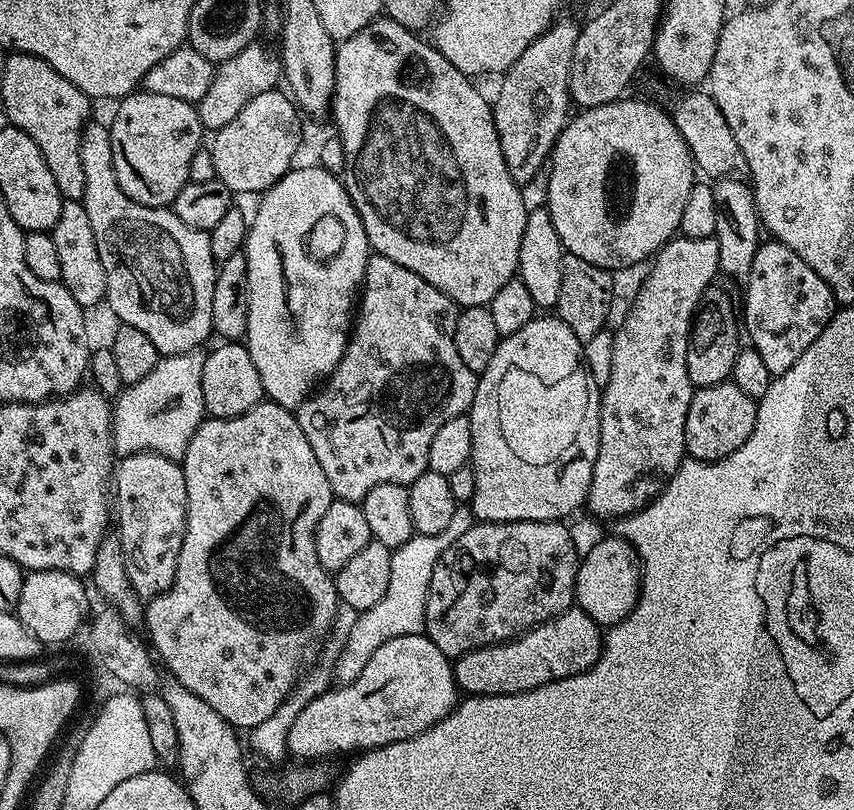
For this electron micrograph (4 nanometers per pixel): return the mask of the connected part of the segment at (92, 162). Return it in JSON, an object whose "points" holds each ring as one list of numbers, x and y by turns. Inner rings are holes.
{"points":[[92,122,85,127,82,134,82,170,86,173,86,190,84,191,82,203,86,210,86,215,90,218,90,227,94,230,94,242,98,246,98,258,102,258,102,270,106,270,106,308,109,308,120,319,119,323,121,325,129,324,134,326,134,330,142,330,142,334,146,334,146,338,150,338,150,342,154,342,154,346,161,356,173,356,174,354,186,354,187,352,197,351,201,347,199,344,207,336,211,337,213,335,210,302,214,298,214,282,216,281,218,262,210,250,209,233,198,230,194,226,186,226,186,222,182,222,182,218,178,218,176,213,168,208,142,206,126,195,118,186,118,178,114,174,114,166,112,165,112,133,105,125,103,128,102,125]]}

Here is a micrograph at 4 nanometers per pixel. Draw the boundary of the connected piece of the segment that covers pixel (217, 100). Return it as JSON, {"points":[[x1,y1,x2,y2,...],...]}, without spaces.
{"points":[[260,42,247,44,234,58,221,60,216,64,214,82,210,82,210,90,206,90,206,98,198,105,200,121,206,130,215,130,231,122,250,98,258,98,258,94,273,91,280,82,282,69,279,57,263,48]]}

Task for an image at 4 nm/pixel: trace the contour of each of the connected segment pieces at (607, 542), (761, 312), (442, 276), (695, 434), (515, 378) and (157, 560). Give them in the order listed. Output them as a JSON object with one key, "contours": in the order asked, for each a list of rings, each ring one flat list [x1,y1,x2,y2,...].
{"contours":[[[608,534,590,554,579,561,576,569,575,603,595,624,611,626,622,622,634,610,640,597,640,558,632,544,619,534]],[[774,239,761,243,754,254,754,262,750,266,750,278,742,300,742,328,750,339,751,347,758,350,762,362,766,362,766,370,775,378,781,376,802,354,806,354,806,346,822,334,822,330,832,320,833,312,838,305,832,296,830,286,814,274,794,250]],[[387,18,371,20,358,34,339,41,336,49,336,85,332,91,331,119,336,119,335,130,344,144,344,170,342,179,348,197,354,202,358,214,362,218,362,226,366,230,368,247,377,256,390,258,390,262,398,262,398,266,406,266,406,270,414,270,430,286,442,290,460,308,478,308,492,303,494,294,506,286,517,275,520,259,518,250,522,246,522,230,526,228,529,205,524,205,521,185,510,178,510,170,506,170,506,158,502,158,502,146,498,142,498,130,494,126,493,105,478,94,475,83,463,76,458,69,450,66,446,58,427,39,419,40,417,33,398,22]],[[731,382,695,389,690,398,690,410,686,414,684,423,685,453,691,459,707,461,721,460,734,454,734,450,738,450,742,446,742,442,746,442,746,438,750,438,750,430,754,430,756,405,757,401,753,400,751,396,747,396,743,390,738,390,738,386]],[[540,314,522,330,514,330,514,334,503,337,499,346,494,350,494,358,490,358,490,366,479,373,476,382,474,402,466,415,470,422,470,438,472,439,471,466,474,470,474,498,470,505,473,517,485,524,505,524,506,522,542,522,543,520,563,521,563,516,571,517,579,513,588,499,590,482,594,474,594,462,598,458,598,438,600,437,600,393,598,384,592,381,588,373,588,364,584,361,585,345,555,315]],[[139,452,123,457,114,468,114,520,120,523,120,549,124,555,130,586,142,598,162,594,174,582,178,556,186,534,186,486,184,469,177,461,153,452]]]}

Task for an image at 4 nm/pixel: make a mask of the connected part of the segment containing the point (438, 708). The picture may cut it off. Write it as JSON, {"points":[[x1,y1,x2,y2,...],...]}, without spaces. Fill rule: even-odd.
{"points":[[426,634,419,636,403,636,402,638,390,638,390,642,386,642,386,646,378,646,378,650,374,650,374,654,370,654,370,662,366,662,366,666,362,666,362,674,358,674,358,678,354,678,354,682,343,686,332,686,329,692,313,695,307,706,298,714,298,718,294,718,294,722,288,725,288,750,287,755,295,758,300,762,324,762,329,758,327,756,336,756,339,752,352,752,351,754,360,754,365,750,373,748,381,748,387,744,394,742,402,742,406,738,414,738,418,734,422,734,430,726,434,726,442,718,446,718,456,707,458,703,458,689,456,687,456,673,454,664,449,657,442,654,442,650,438,650,438,646,434,646,434,642]]}

